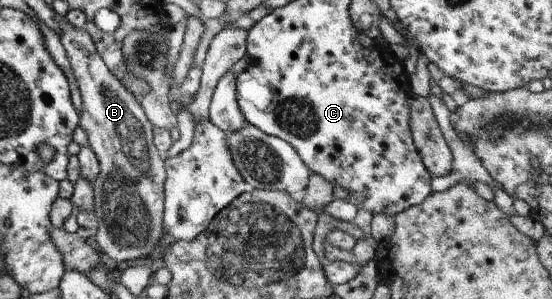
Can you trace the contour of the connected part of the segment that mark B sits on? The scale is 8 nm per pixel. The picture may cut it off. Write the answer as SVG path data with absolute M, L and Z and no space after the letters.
M55 17L59 27L59 39L65 55L71 66L72 73L77 83L79 95L81 95L81 111L79 111L78 126L85 131L87 143L98 161L99 173L93 183L94 211L98 223L96 242L99 249L118 265L133 261L141 257L150 257L154 247L160 241L163 232L163 184L166 171L164 160L155 149L152 142L152 128L150 121L145 117L144 111L139 105L138 99L133 97L118 79L109 73L109 69L103 63L97 53L91 38L83 28L71 27L62 17Z

